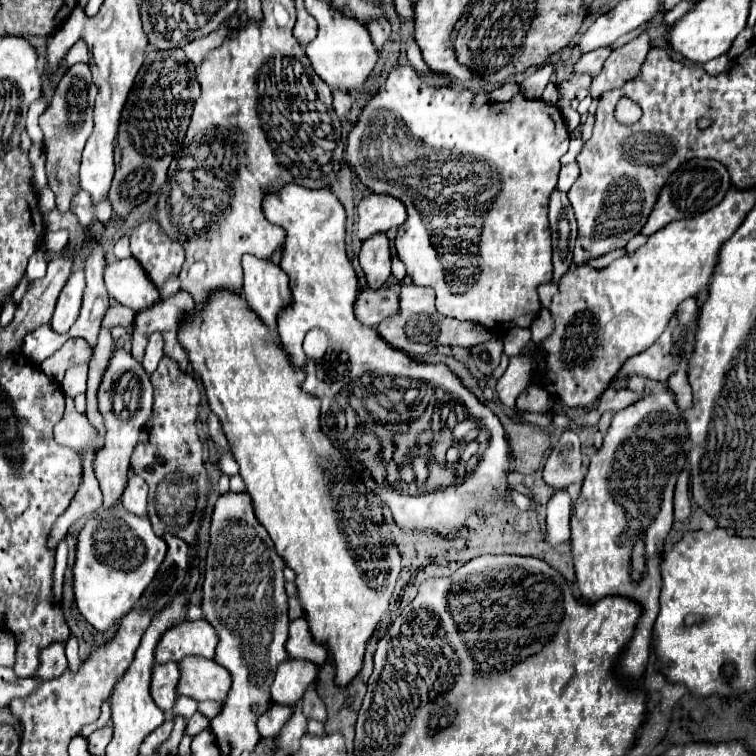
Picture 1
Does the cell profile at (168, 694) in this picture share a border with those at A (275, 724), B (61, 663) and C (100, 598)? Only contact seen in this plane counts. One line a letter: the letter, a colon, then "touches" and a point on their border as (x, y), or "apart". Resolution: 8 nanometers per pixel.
A: apart
B: apart
C: apart

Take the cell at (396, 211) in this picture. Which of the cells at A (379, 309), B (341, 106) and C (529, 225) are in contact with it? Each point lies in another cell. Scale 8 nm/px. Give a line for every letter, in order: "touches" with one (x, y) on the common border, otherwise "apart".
A: apart
B: apart
C: touches (398, 199)

